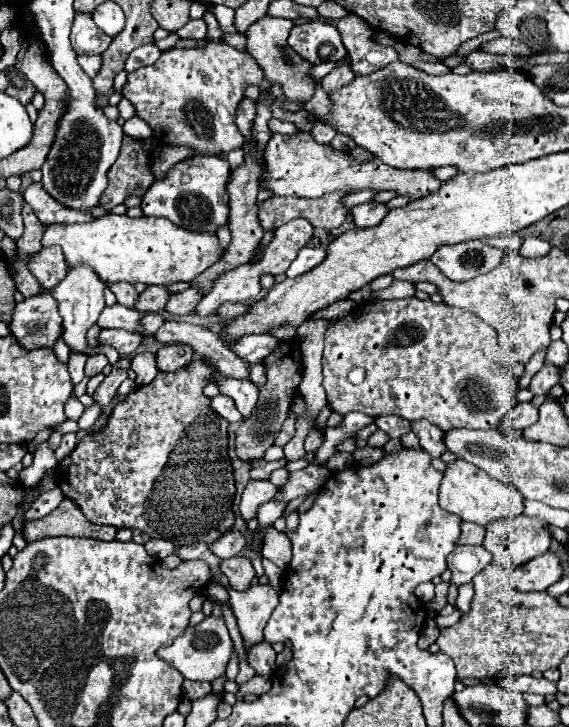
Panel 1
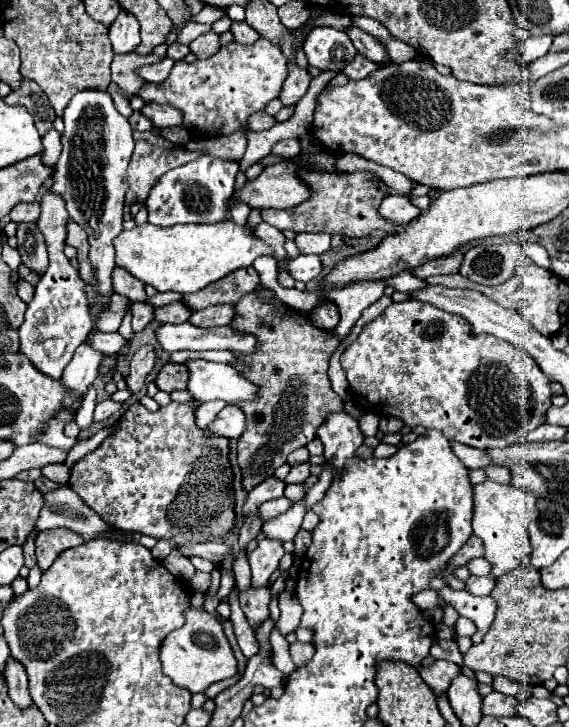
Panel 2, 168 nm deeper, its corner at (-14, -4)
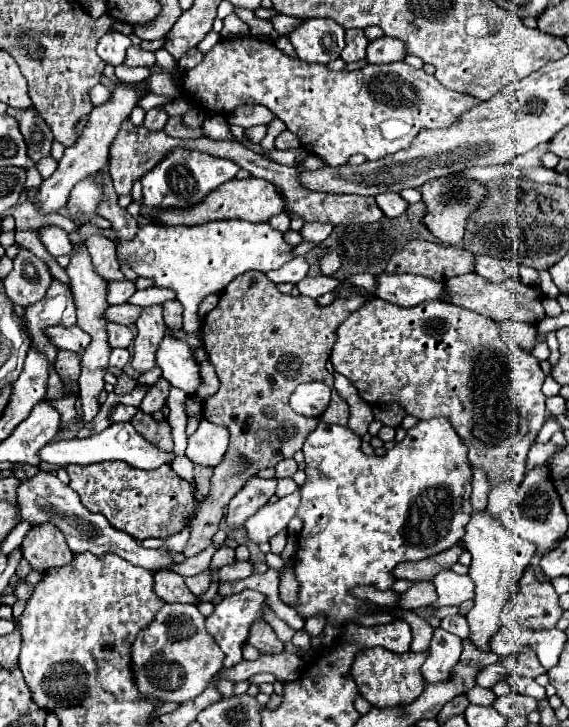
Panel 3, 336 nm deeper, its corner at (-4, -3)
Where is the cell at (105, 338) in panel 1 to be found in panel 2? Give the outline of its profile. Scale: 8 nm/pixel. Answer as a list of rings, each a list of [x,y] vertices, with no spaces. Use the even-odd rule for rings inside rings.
[[[101,331],[91,333],[91,335],[87,337],[87,341],[89,341],[97,351],[101,351],[101,353],[105,353],[105,355],[115,355],[115,353],[119,353],[119,349],[123,349],[123,345],[127,343],[127,339],[121,337],[119,333],[101,333]]]

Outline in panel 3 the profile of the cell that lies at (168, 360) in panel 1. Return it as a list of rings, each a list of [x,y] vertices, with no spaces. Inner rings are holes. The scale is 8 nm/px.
[[[159,378],[157,384],[149,386],[149,392],[147,392],[147,396],[143,398],[143,402],[141,402],[139,408],[141,408],[145,414],[153,414],[153,412],[157,412],[157,410],[161,410],[161,408],[165,406],[167,396],[169,396],[169,382],[167,382],[165,378]]]

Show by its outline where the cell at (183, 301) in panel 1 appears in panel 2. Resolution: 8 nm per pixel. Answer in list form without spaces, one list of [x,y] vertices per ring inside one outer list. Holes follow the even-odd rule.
[[[183,301],[155,309],[155,321],[159,323],[183,323],[189,321],[189,317],[191,317],[191,309],[187,309]]]

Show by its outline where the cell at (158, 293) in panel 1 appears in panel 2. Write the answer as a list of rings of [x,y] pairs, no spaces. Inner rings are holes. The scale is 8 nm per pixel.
[[[133,303],[131,309],[133,309],[133,321],[131,321],[133,323],[133,331],[139,333],[155,317],[153,315],[155,313],[155,307],[149,305],[149,303]]]

